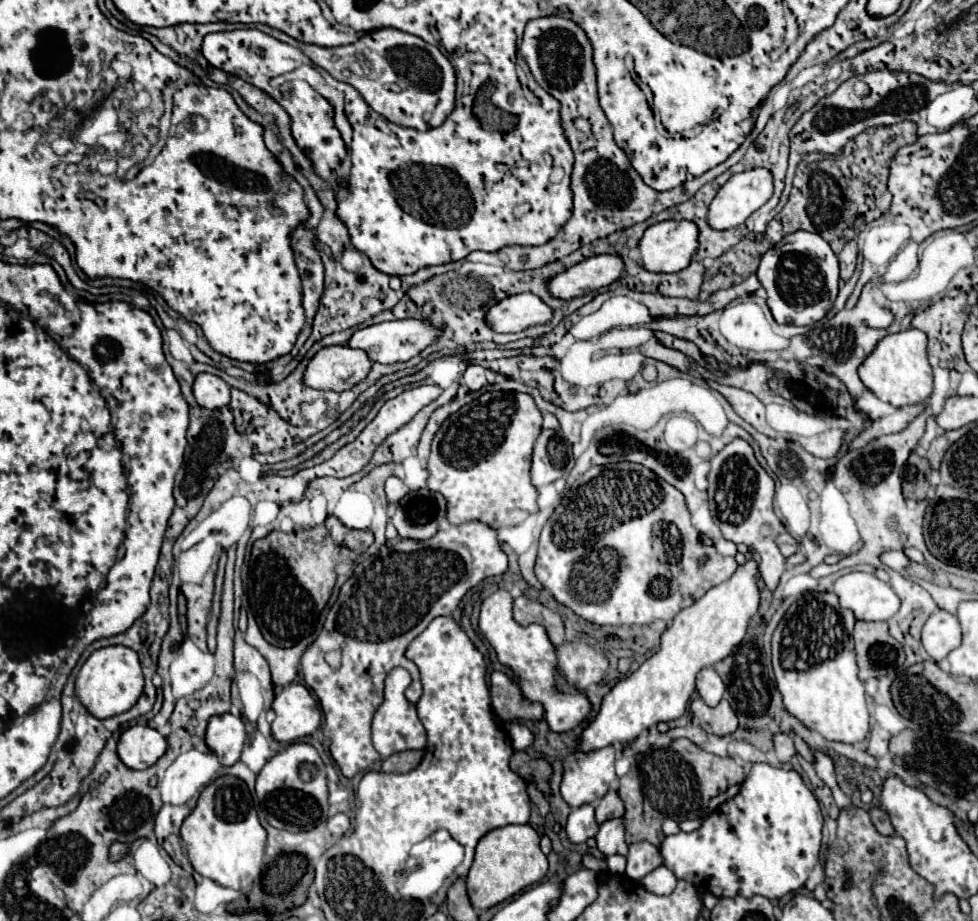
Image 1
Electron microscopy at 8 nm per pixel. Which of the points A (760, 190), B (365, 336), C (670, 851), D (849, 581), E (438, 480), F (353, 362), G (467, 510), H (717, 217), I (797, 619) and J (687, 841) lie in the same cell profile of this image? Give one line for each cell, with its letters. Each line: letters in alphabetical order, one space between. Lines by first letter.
A H
B
C J
D
E G
F
I

